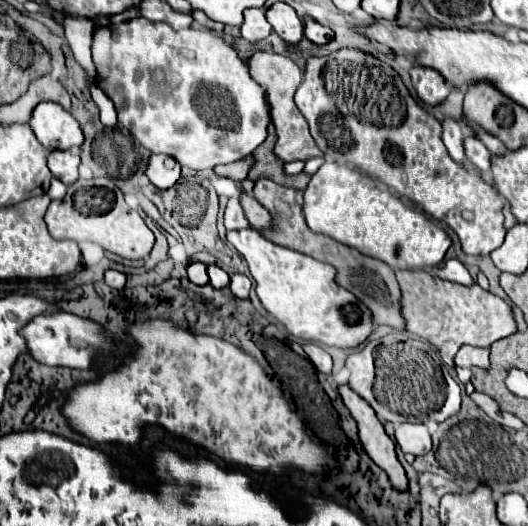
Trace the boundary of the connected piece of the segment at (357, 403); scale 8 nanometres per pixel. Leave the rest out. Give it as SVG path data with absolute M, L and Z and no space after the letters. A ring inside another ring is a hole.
M339 385L339 393L341 399L345 403L345 407L351 411L353 419L357 421L359 427L359 439L367 451L367 455L389 475L391 485L397 491L407 491L407 475L405 469L401 467L397 455L395 455L395 445L393 441L387 437L381 421L377 419L375 411L371 409L371 405L357 395L355 391L351 391L349 385ZM395 479L395 481L393 481Z

